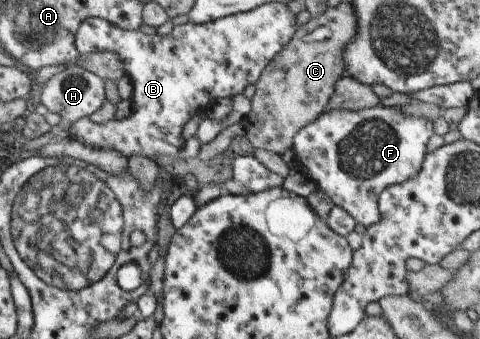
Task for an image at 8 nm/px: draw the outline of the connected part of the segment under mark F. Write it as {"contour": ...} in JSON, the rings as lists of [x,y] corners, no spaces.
{"contour":[[[378,105],[361,111],[330,109],[296,133],[292,149],[298,168],[317,184],[317,188],[331,200],[332,205],[341,206],[358,224],[369,227],[381,219],[377,200],[382,190],[403,183],[419,173],[425,159],[426,143],[432,134],[431,120],[407,116],[401,113],[400,108]]]}

